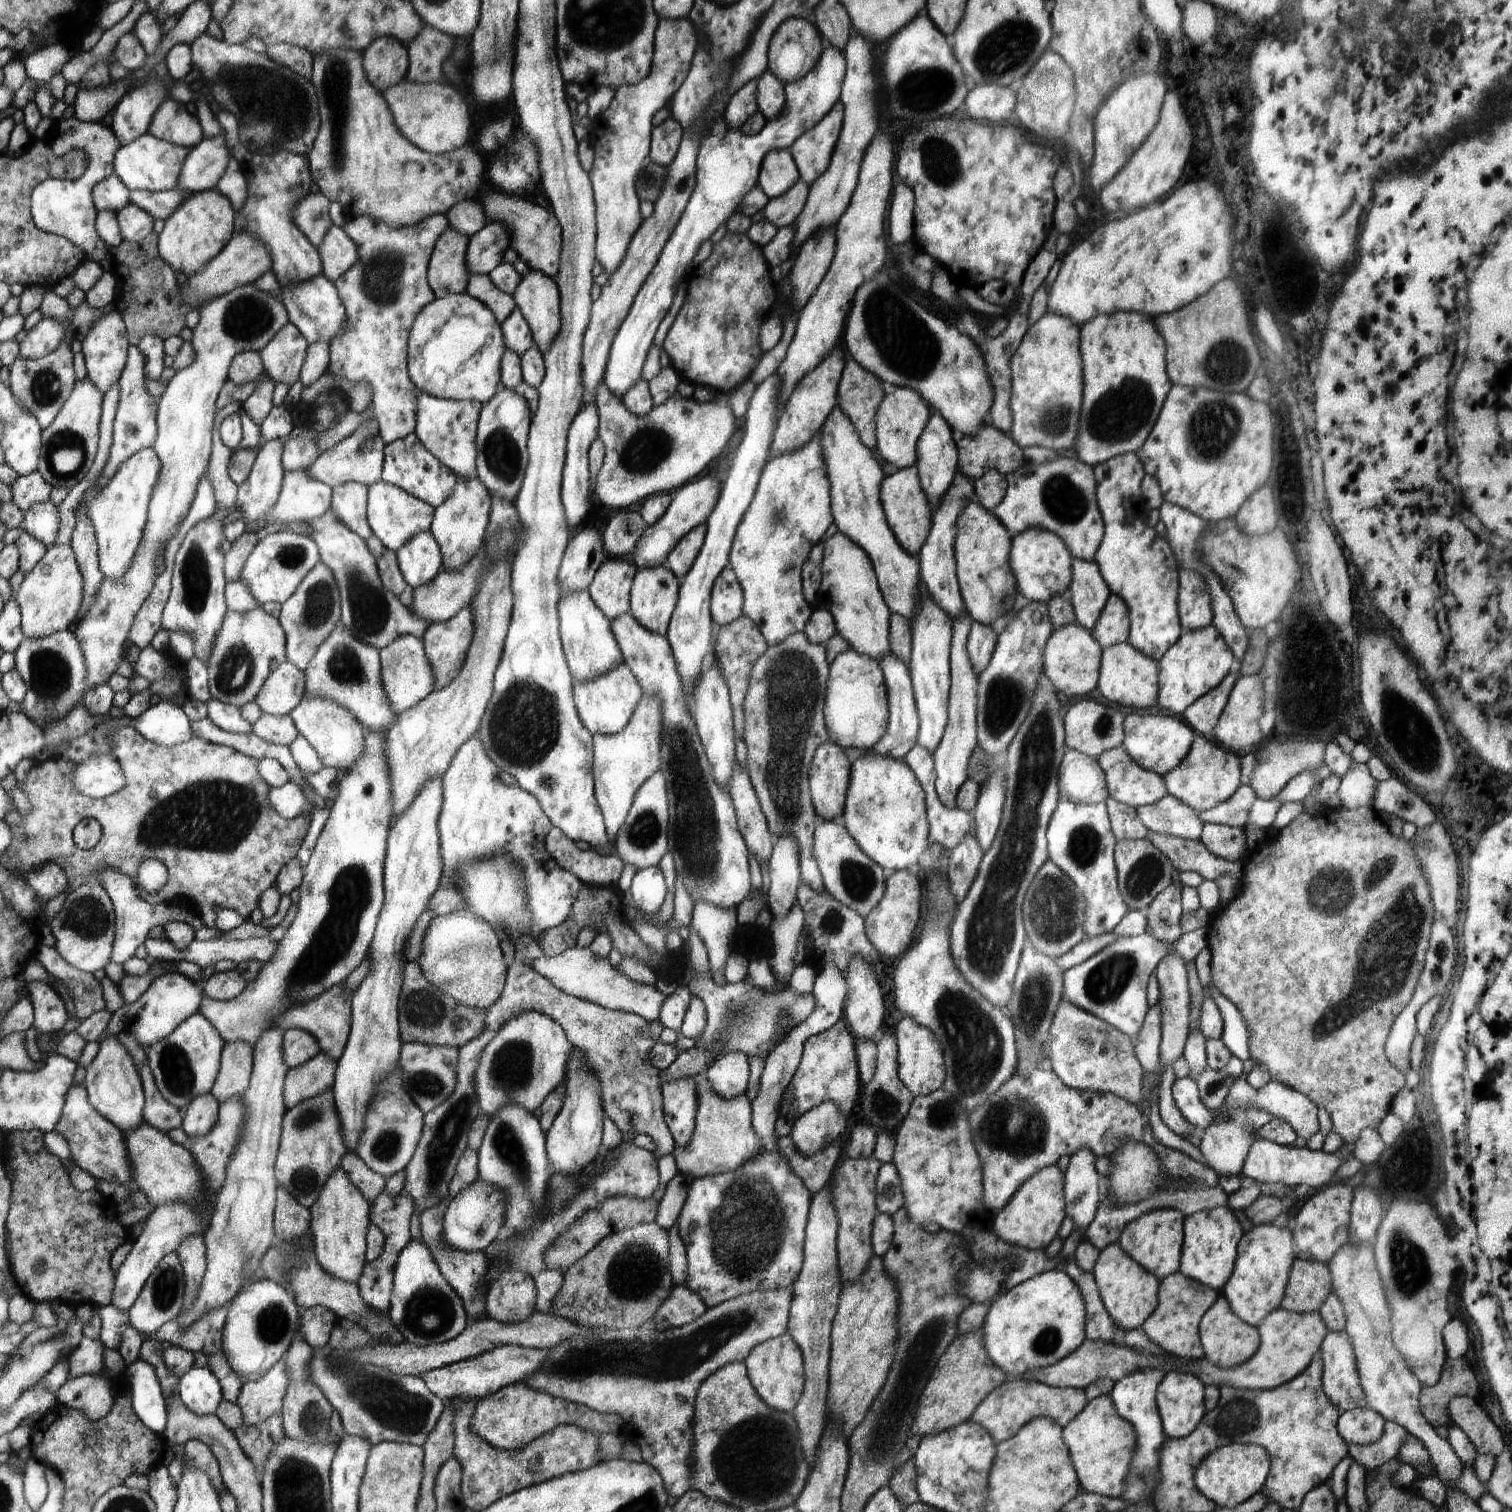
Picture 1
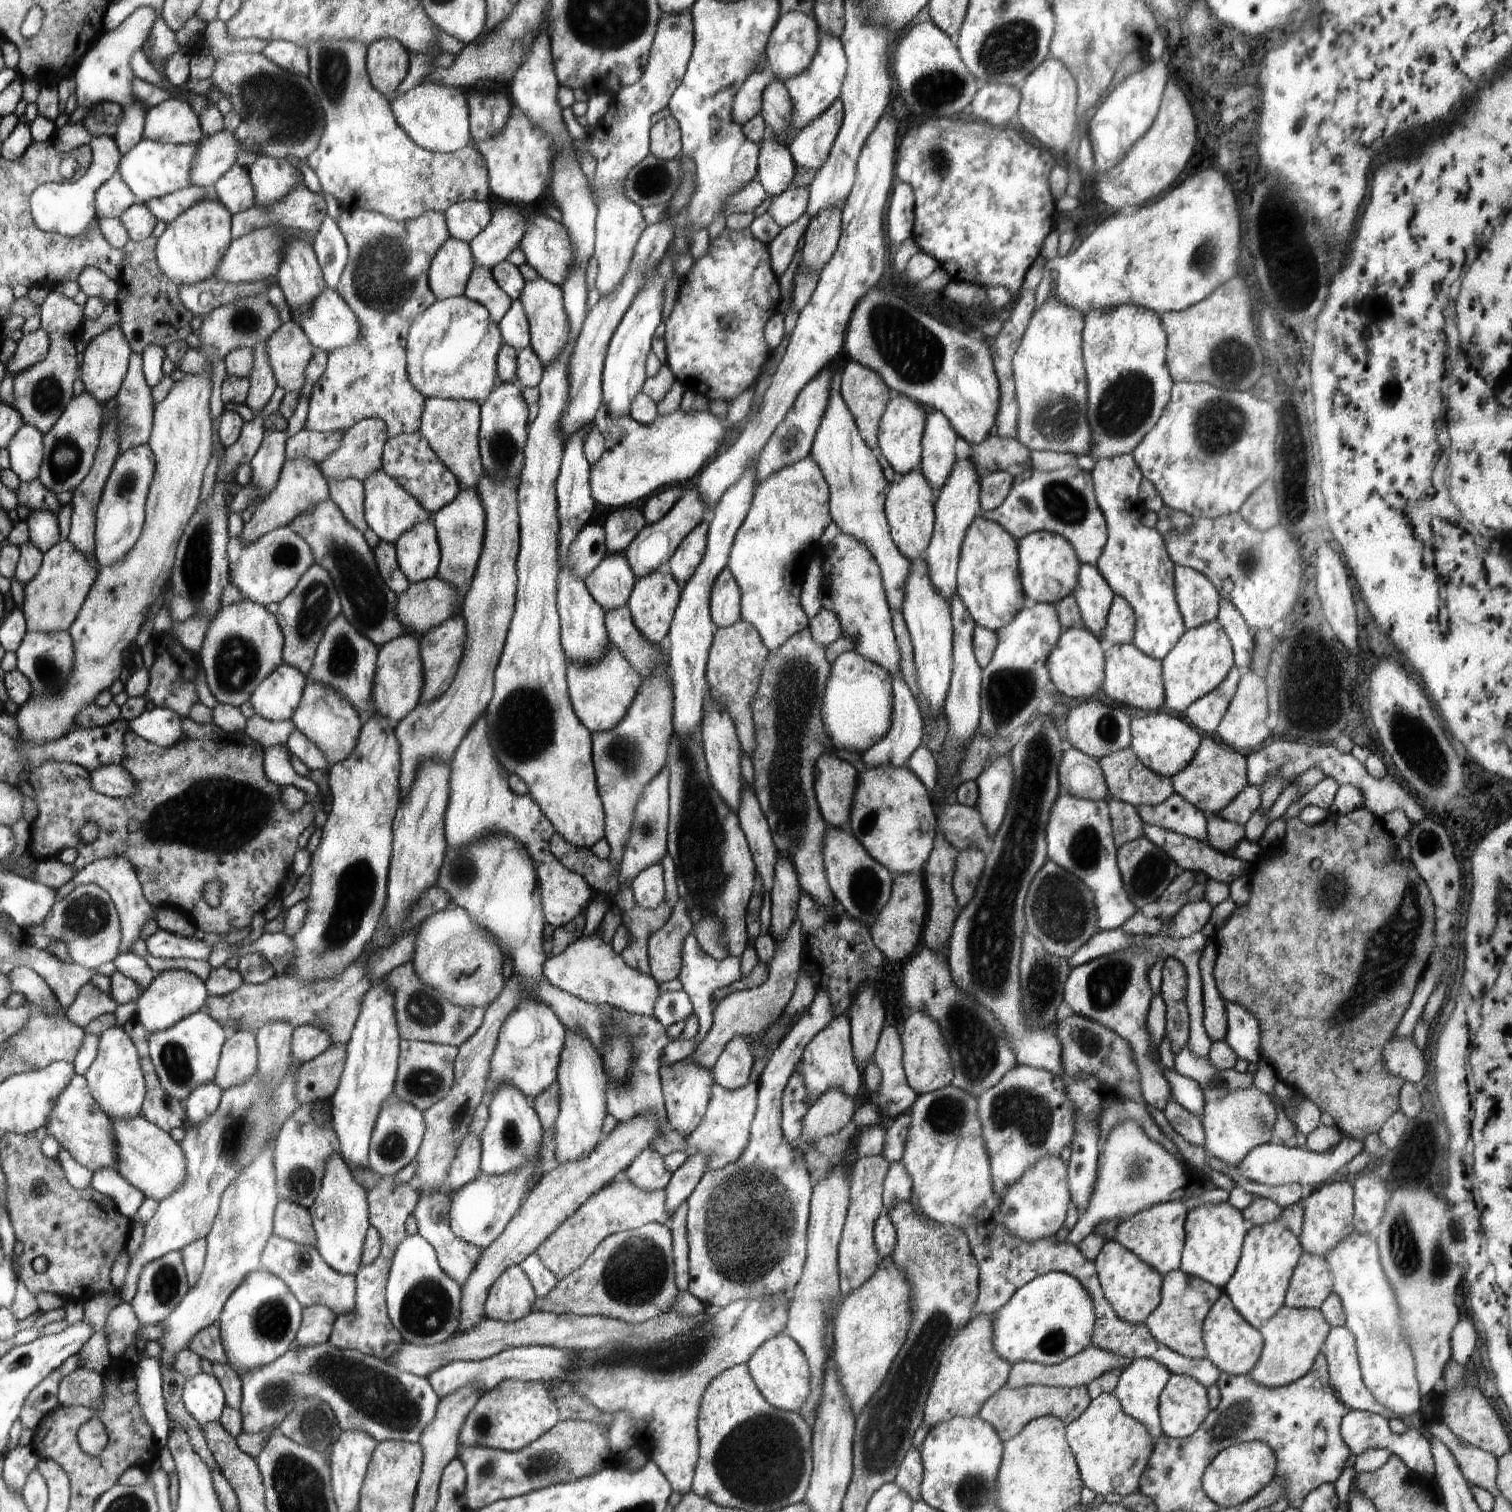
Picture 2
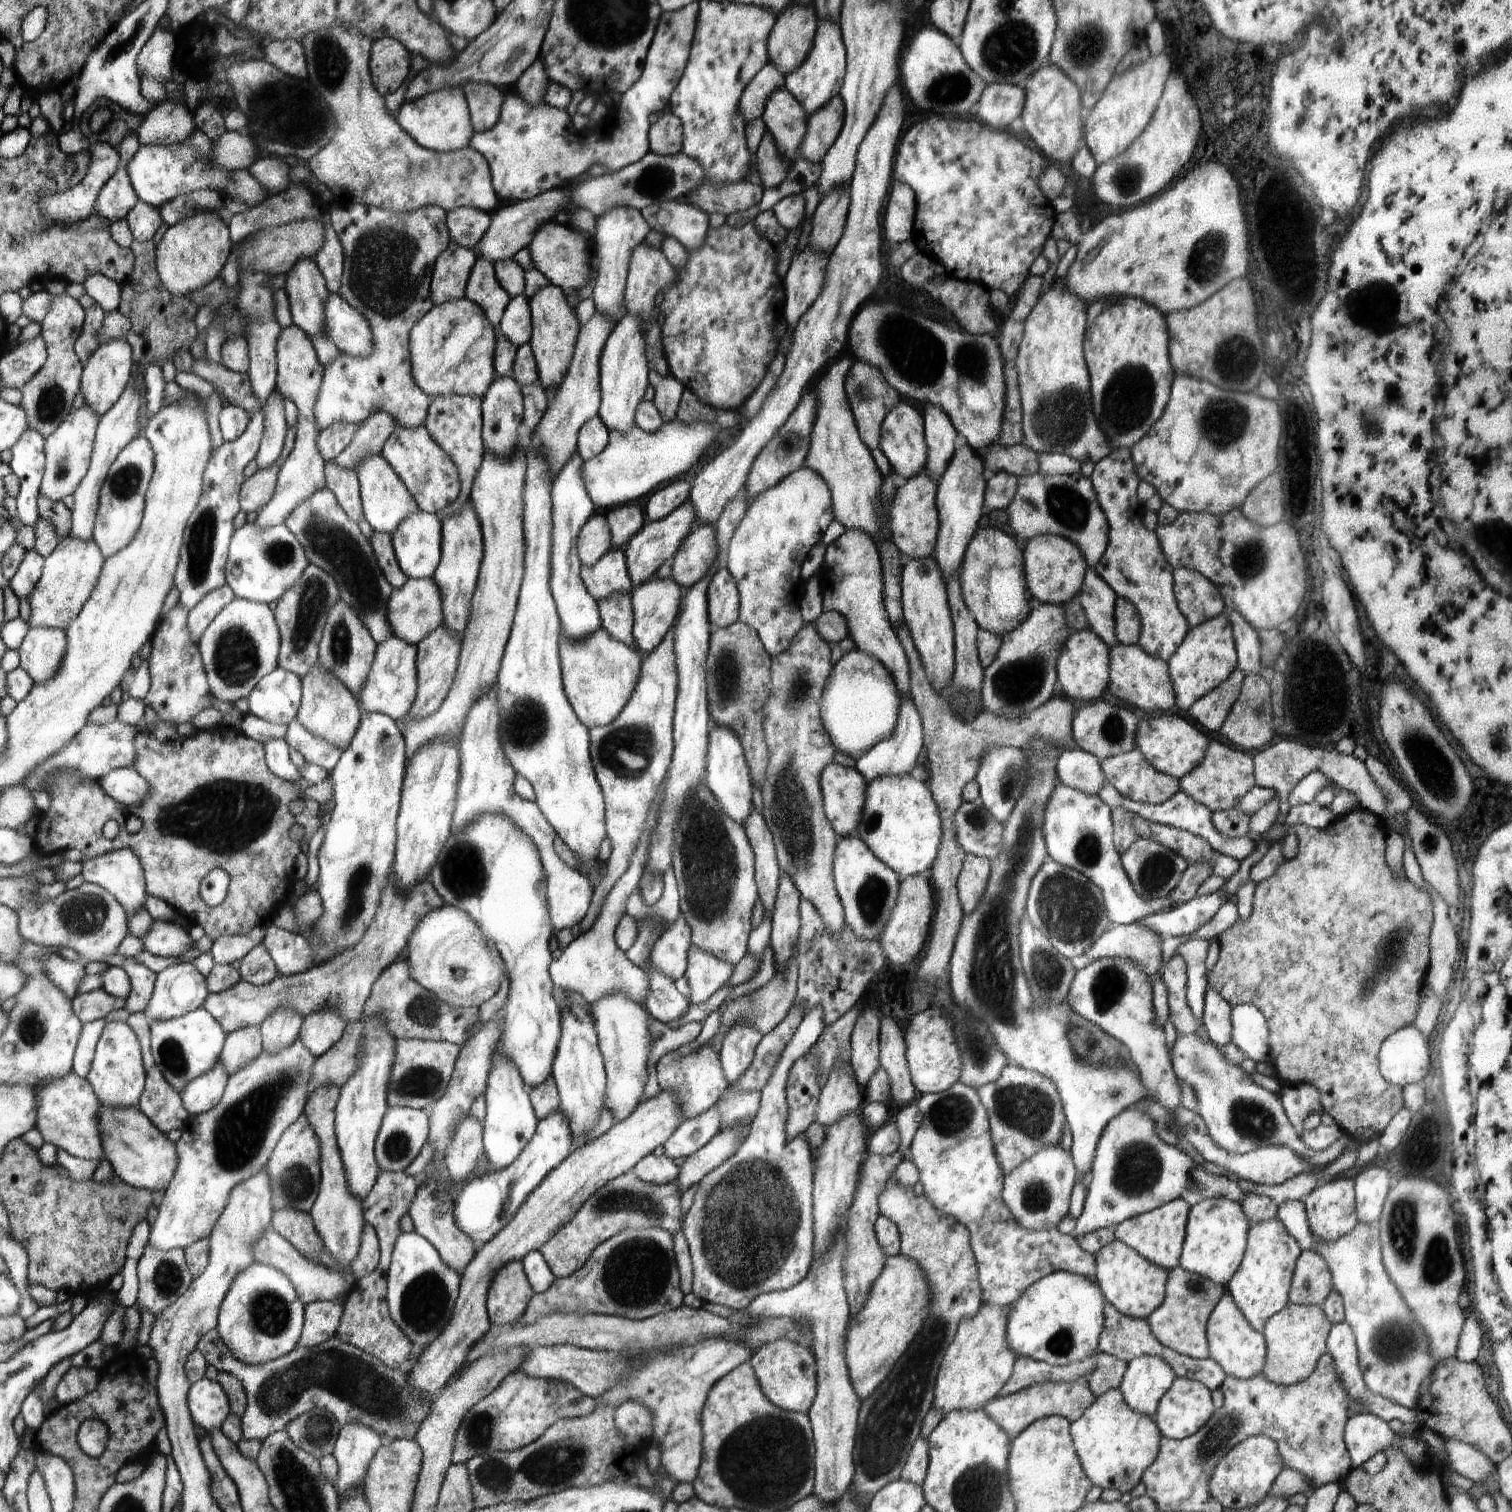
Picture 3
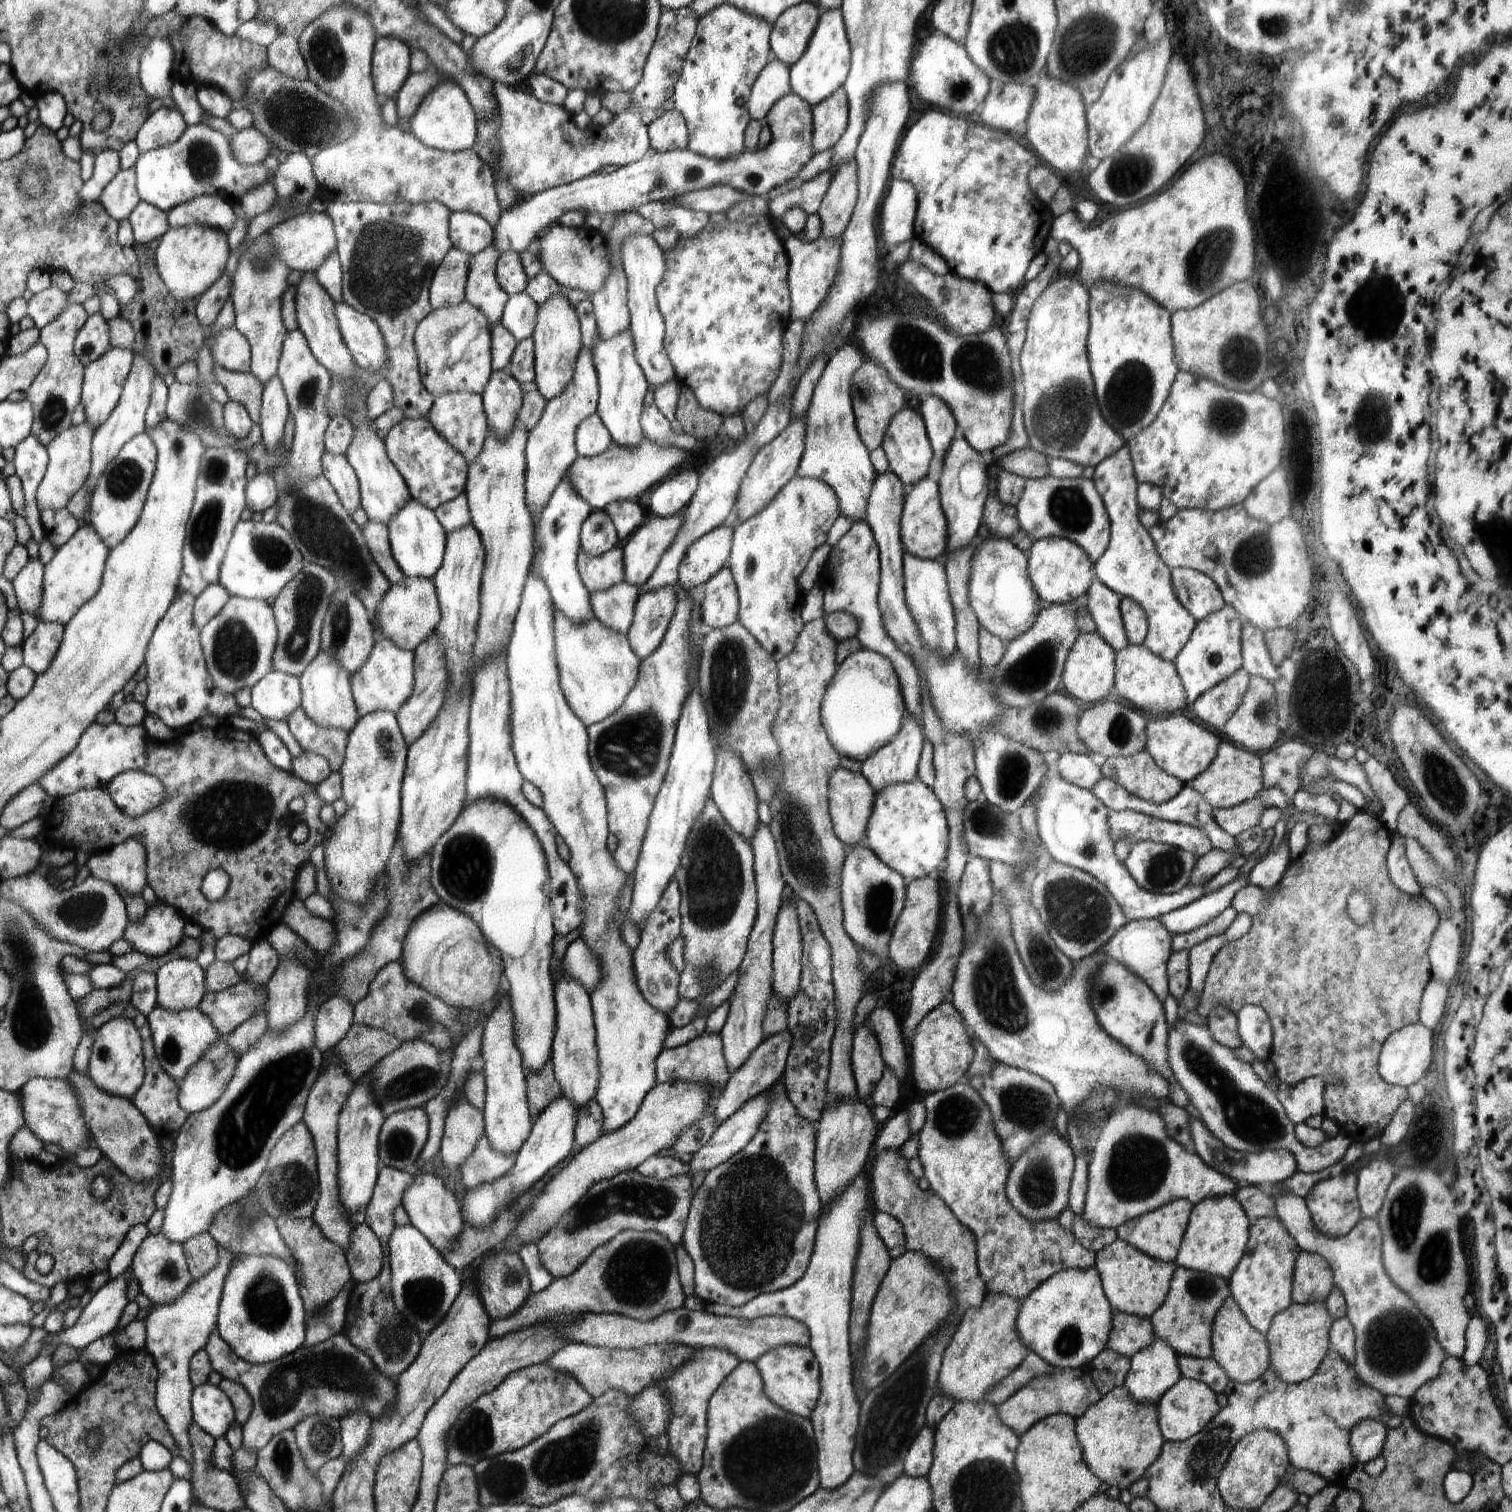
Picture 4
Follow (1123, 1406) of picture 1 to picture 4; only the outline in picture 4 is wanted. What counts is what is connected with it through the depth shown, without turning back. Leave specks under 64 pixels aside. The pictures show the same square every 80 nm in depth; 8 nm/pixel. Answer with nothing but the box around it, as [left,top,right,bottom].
[1124,1338,1182,1406]

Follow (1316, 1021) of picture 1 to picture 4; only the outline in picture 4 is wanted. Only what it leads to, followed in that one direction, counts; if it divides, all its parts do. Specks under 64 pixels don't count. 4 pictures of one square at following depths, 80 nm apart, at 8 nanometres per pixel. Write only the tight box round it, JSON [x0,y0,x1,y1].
[1193,810,1438,1142]

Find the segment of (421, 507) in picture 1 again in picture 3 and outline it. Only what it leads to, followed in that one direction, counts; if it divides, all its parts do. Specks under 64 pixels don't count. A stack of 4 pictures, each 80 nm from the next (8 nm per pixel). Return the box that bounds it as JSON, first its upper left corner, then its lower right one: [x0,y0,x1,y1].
[355,451,417,535]

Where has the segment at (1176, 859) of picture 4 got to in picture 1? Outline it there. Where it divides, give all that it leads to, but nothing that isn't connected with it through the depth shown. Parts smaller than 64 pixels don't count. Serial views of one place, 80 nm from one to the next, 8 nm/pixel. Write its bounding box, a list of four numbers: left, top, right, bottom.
[1114,838,1174,911]

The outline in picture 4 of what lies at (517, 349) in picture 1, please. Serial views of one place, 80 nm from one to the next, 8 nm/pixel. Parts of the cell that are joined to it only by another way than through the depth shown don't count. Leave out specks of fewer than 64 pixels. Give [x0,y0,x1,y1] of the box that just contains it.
[499,291,539,343]

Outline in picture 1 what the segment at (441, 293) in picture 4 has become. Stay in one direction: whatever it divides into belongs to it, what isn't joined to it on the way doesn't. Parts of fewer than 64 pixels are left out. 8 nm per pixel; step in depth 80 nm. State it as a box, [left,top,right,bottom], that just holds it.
[428,227,471,298]

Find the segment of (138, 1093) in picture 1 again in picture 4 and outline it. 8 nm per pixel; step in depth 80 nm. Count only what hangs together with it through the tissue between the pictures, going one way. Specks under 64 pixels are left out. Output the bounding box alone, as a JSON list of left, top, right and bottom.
[88,1017,145,1100]

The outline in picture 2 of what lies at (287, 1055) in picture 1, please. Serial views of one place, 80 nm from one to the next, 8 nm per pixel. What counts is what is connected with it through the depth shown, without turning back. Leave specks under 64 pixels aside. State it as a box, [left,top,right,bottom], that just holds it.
[291,1023,333,1062]

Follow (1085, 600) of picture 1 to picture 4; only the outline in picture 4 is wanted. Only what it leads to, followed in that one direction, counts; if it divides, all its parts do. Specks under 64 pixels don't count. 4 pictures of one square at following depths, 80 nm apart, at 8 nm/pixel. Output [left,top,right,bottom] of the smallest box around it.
[1085,578,1129,650]

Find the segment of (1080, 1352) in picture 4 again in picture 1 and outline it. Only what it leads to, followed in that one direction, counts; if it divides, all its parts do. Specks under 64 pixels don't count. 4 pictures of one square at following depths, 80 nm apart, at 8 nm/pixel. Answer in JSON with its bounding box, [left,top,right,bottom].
[982,1271,1087,1378]

